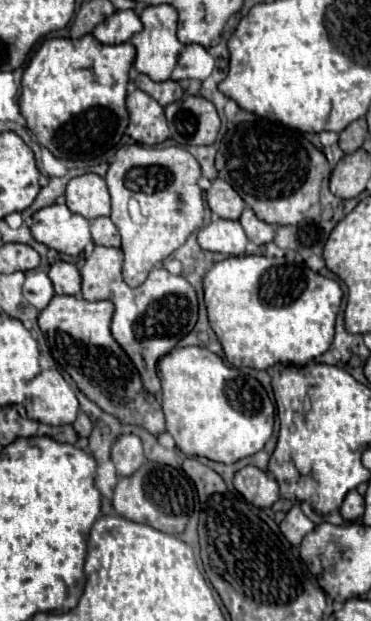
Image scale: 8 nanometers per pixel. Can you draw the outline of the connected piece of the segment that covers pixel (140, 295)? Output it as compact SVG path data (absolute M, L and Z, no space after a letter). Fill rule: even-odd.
M94 247L92 255L86 259L84 267L82 267L82 297L86 301L100 301L100 299L108 299L114 303L114 315L112 315L112 337L116 339L116 343L120 343L120 347L126 351L126 355L132 359L134 367L138 369L144 389L152 395L158 395L160 391L160 381L156 377L156 363L160 357L164 357L182 337L186 337L192 327L196 325L198 319L198 299L196 299L196 291L194 287L182 277L182 275L172 275L168 273L164 267L154 267L148 275L148 279L136 287L130 289L120 275L122 269L122 249L108 249L108 247Z

